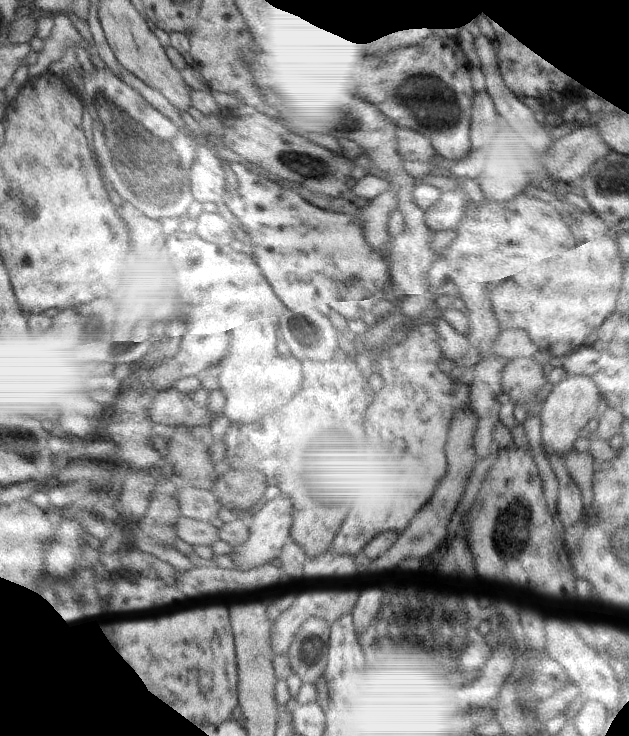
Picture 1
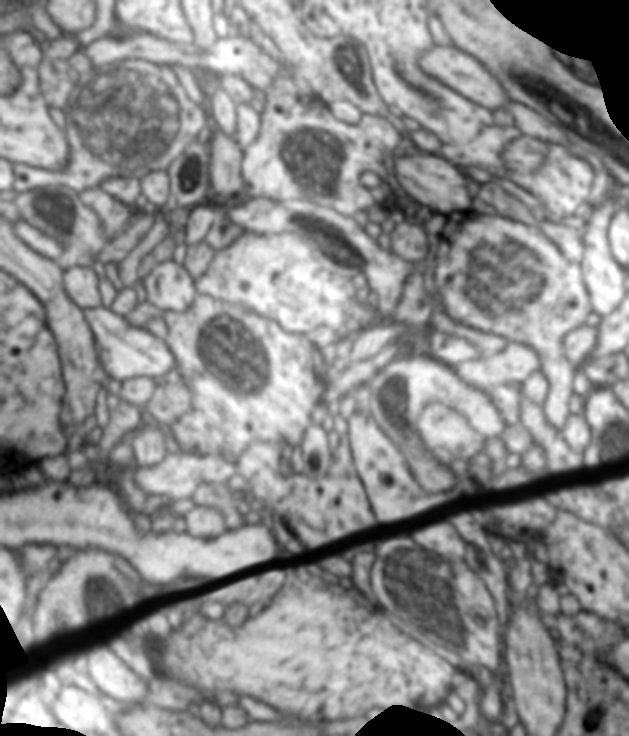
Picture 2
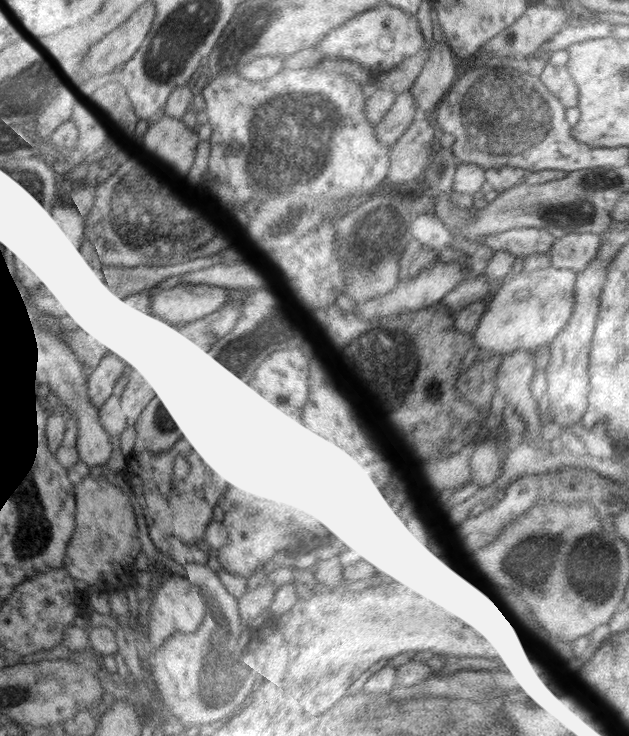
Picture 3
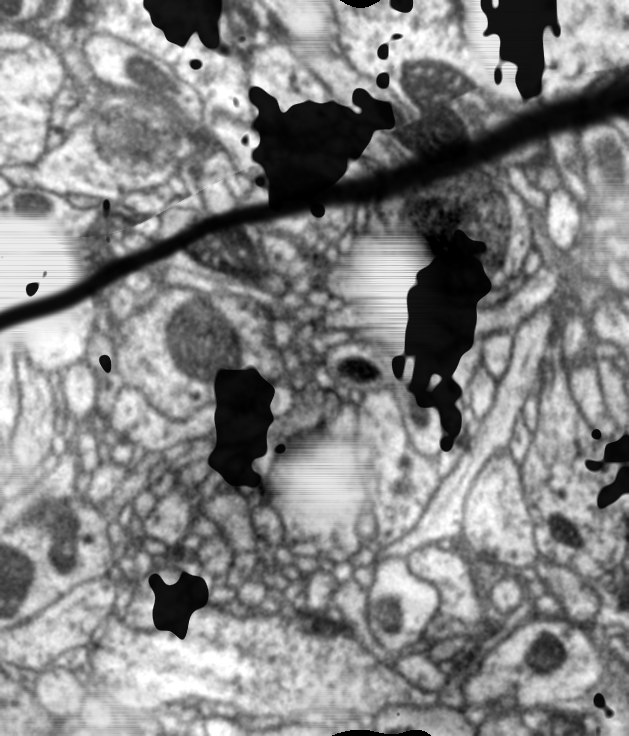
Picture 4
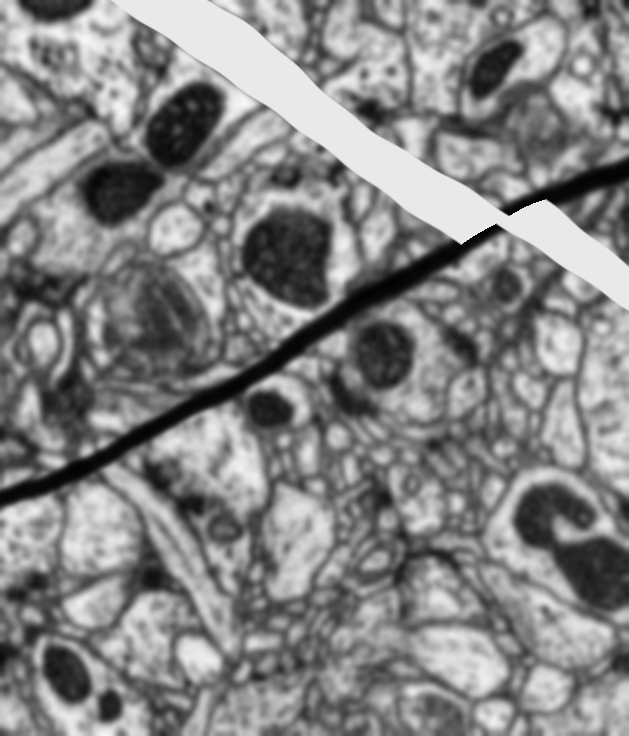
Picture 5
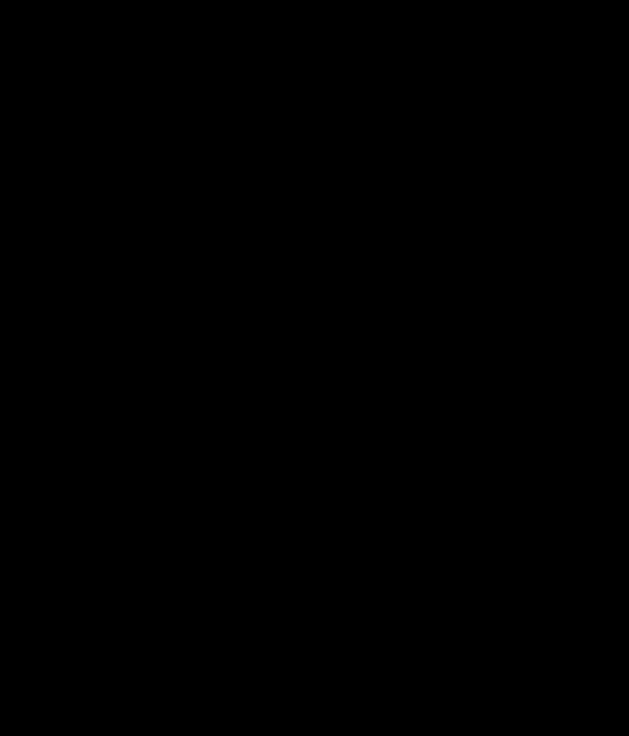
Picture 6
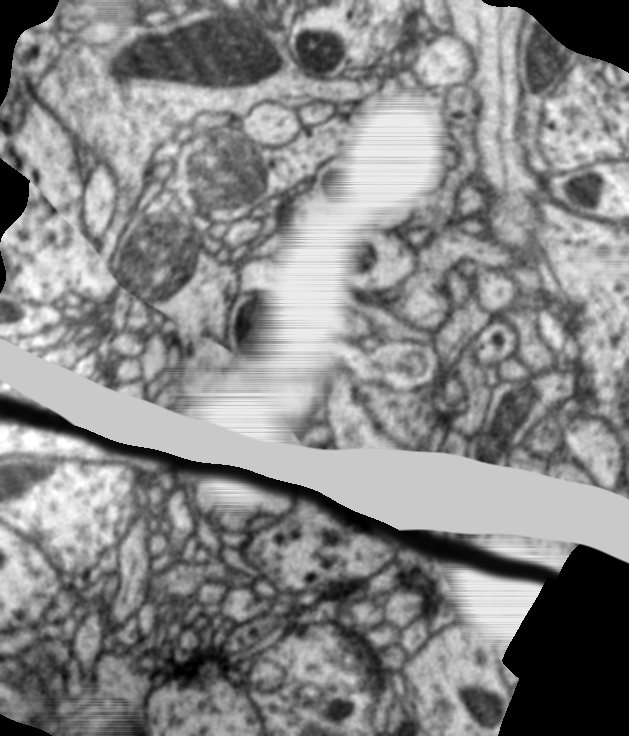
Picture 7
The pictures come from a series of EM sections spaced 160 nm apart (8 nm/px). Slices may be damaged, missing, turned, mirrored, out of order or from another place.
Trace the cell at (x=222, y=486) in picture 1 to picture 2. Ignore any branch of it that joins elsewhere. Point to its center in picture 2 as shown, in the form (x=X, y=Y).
(x=169, y=401)

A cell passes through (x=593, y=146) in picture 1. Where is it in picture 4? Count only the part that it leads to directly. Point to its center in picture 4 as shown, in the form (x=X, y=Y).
(x=443, y=515)

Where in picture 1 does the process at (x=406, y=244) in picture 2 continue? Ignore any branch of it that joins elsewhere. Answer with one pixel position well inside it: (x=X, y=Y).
(x=522, y=378)

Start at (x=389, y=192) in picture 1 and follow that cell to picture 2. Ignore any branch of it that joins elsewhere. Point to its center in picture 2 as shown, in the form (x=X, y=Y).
(x=395, y=399)

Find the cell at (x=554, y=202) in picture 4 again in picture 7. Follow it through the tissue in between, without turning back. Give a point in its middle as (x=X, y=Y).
(x=99, y=203)

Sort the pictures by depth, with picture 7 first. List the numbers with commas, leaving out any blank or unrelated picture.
7, 5, 4, 3, 2, 1

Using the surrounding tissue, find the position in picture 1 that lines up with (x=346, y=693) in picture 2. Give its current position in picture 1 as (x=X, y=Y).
(x=16, y=186)

